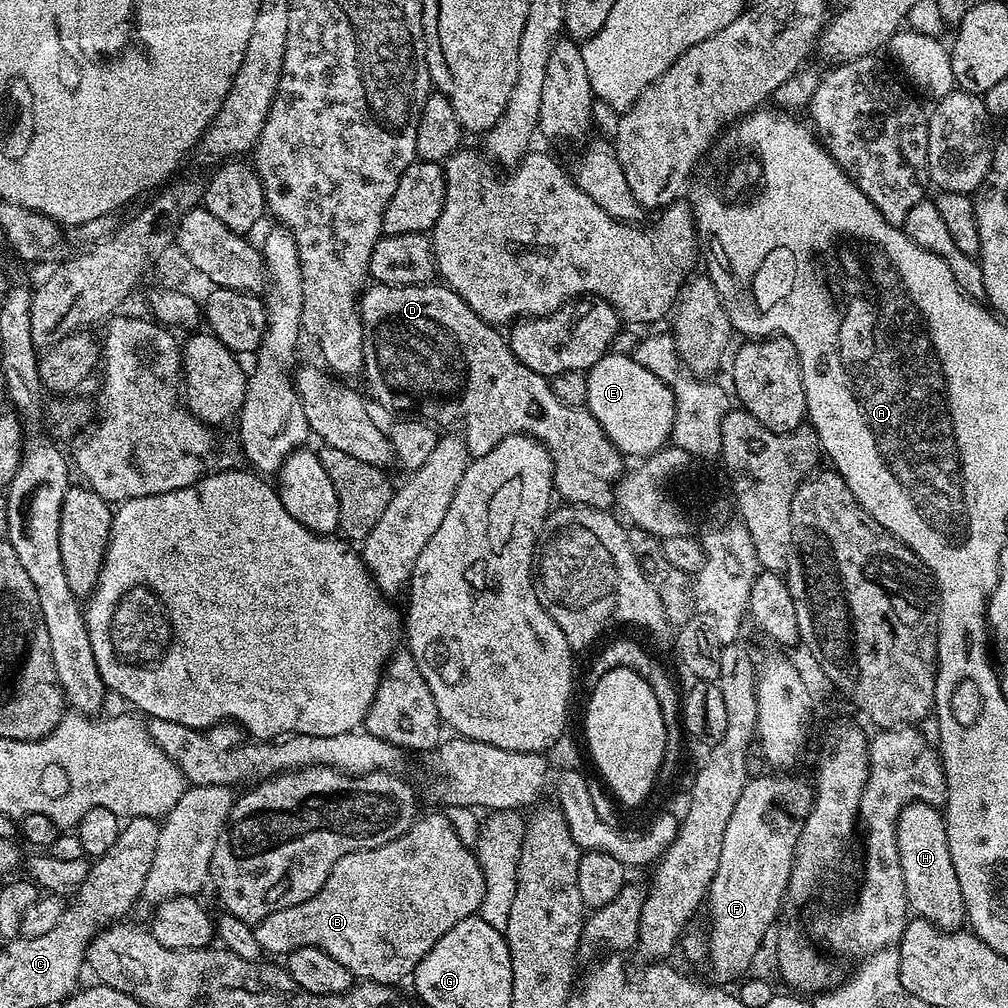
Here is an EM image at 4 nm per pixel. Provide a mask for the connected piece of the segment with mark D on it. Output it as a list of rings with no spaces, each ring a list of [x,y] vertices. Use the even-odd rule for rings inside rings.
[[[443,282],[414,286],[373,283],[365,287],[358,303],[364,327],[363,375],[368,376],[368,384],[382,407],[404,414],[411,404],[416,404],[420,411],[417,413],[441,429],[448,430],[451,424],[461,424],[468,455],[472,458],[490,454],[502,438],[533,436],[546,446],[550,454],[554,492],[559,499],[560,496],[564,499],[561,501],[581,508],[608,510],[613,507],[614,489],[625,475],[625,457],[620,449],[604,433],[587,407],[575,408],[558,402],[552,393],[549,377],[534,374],[530,366],[522,366],[510,350],[505,333],[470,310],[454,289]]]

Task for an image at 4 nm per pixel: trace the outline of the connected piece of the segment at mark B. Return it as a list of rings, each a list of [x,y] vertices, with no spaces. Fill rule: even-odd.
[[[432,812],[429,816],[421,815],[406,834],[382,846],[338,858],[334,870],[330,870],[322,890],[318,890],[314,898],[274,910],[274,914],[258,921],[254,929],[264,954],[287,954],[302,946],[314,946],[330,954],[334,962],[346,966],[357,981],[369,980],[396,986],[399,980],[407,981],[411,977],[418,962],[426,958],[430,946],[434,946],[434,942],[438,942],[450,926],[458,926],[462,918],[479,913],[483,897],[484,879],[475,851],[464,845],[450,817]]]

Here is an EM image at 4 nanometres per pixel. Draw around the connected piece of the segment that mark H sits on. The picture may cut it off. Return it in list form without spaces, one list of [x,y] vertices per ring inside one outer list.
[[[907,804],[896,823],[896,837],[909,909],[939,928],[959,929],[965,923],[966,913],[962,886],[958,886],[958,874],[954,874],[954,862],[950,858],[943,811],[935,804]]]

